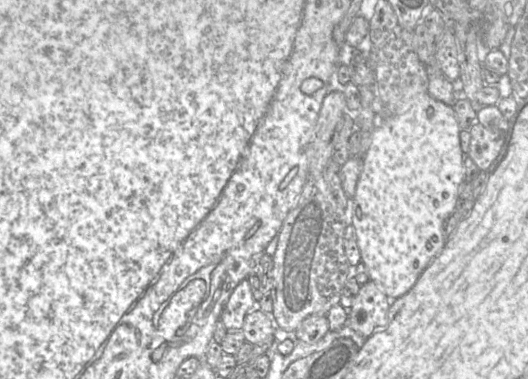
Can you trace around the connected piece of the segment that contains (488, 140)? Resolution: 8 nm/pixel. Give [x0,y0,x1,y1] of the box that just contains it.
[468,105,509,171]

